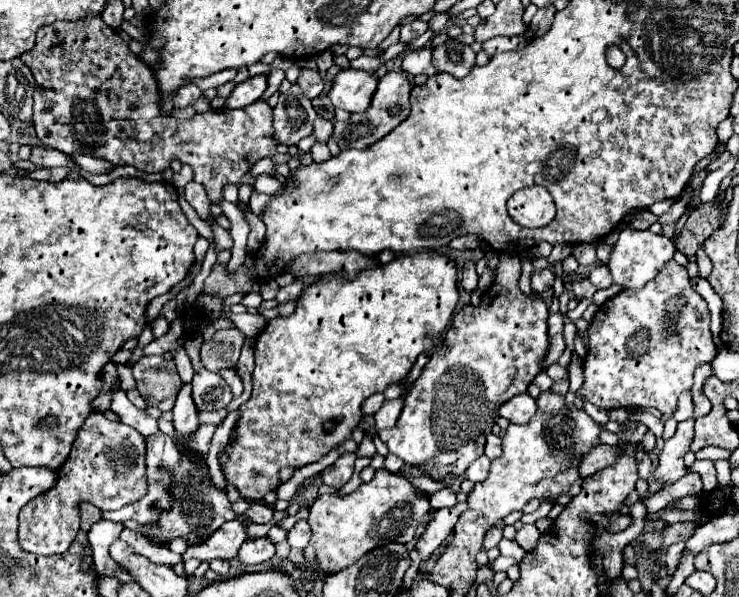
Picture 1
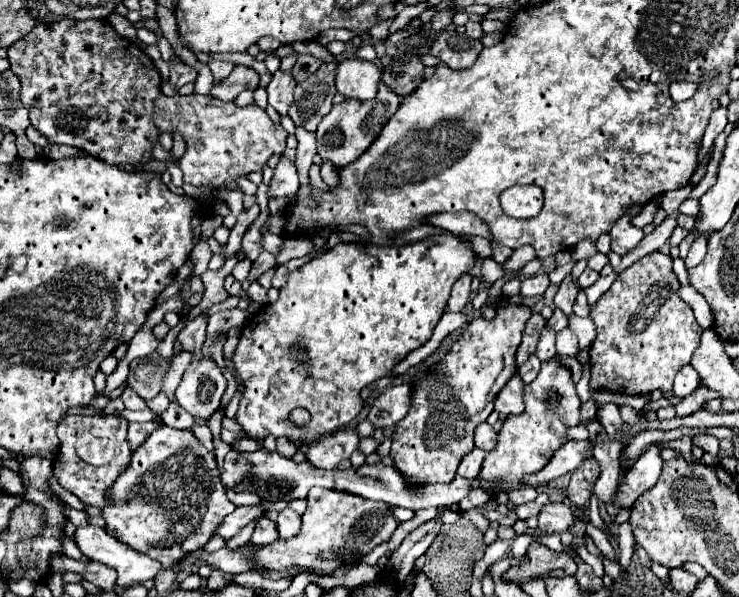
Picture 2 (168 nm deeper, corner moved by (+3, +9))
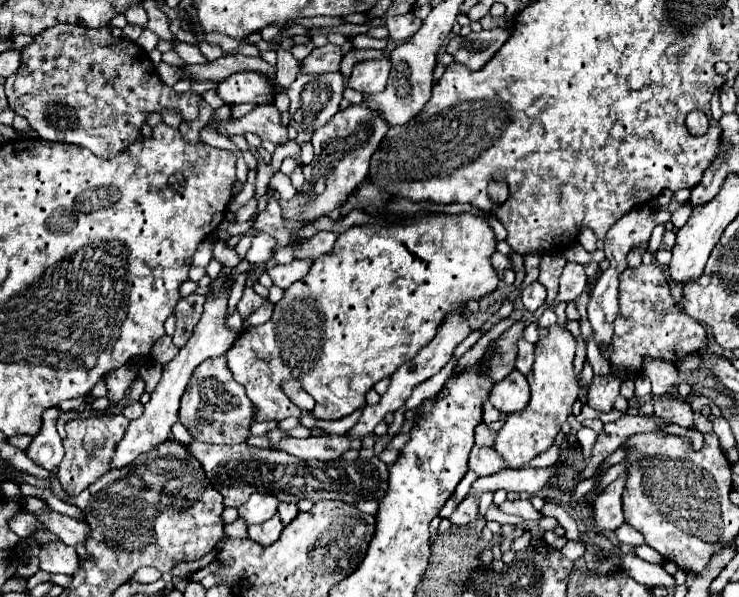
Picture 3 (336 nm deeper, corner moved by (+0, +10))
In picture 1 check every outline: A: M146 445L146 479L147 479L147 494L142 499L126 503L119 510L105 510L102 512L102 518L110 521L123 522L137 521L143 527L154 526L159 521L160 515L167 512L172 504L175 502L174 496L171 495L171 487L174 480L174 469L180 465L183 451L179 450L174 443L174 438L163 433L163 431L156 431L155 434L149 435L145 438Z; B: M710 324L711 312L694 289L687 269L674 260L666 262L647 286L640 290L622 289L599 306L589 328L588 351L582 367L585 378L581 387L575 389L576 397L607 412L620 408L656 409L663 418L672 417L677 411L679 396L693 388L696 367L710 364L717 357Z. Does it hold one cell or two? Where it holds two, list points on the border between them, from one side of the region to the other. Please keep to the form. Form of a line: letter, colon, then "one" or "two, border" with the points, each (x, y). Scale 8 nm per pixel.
A: one
B: one

